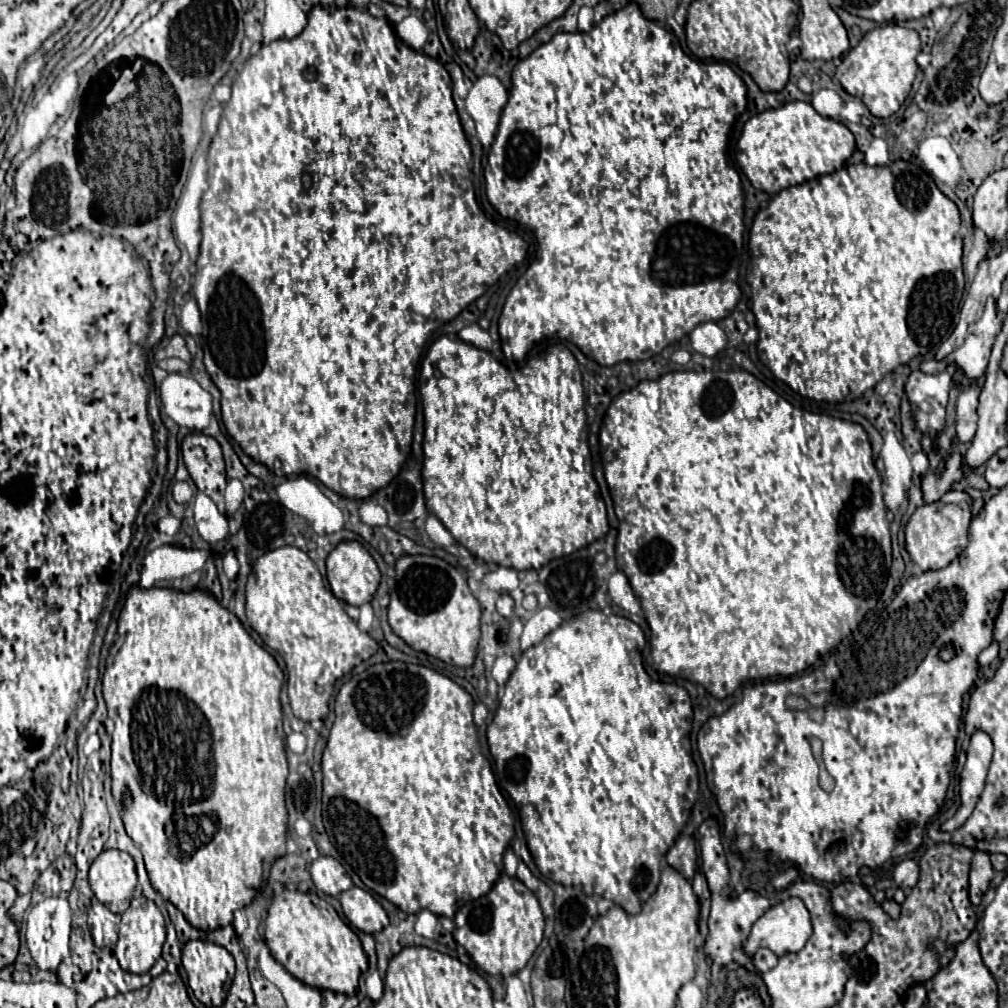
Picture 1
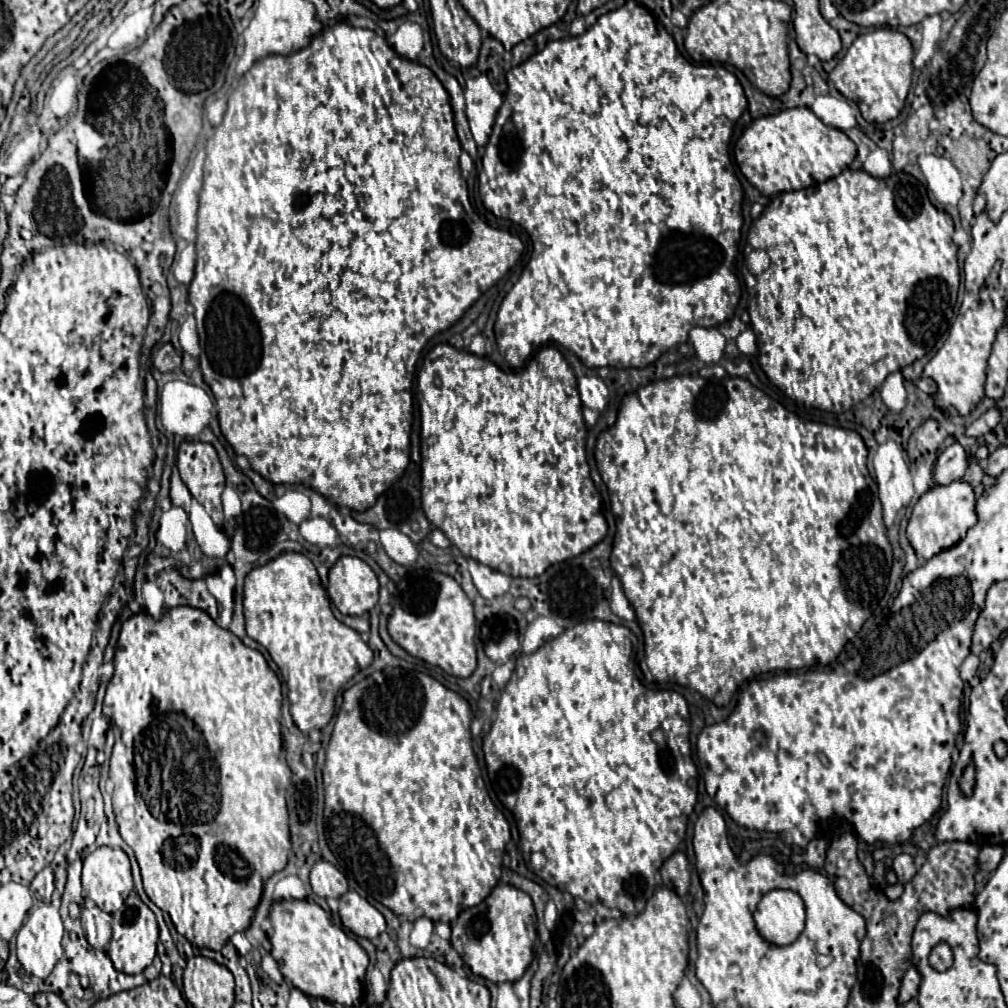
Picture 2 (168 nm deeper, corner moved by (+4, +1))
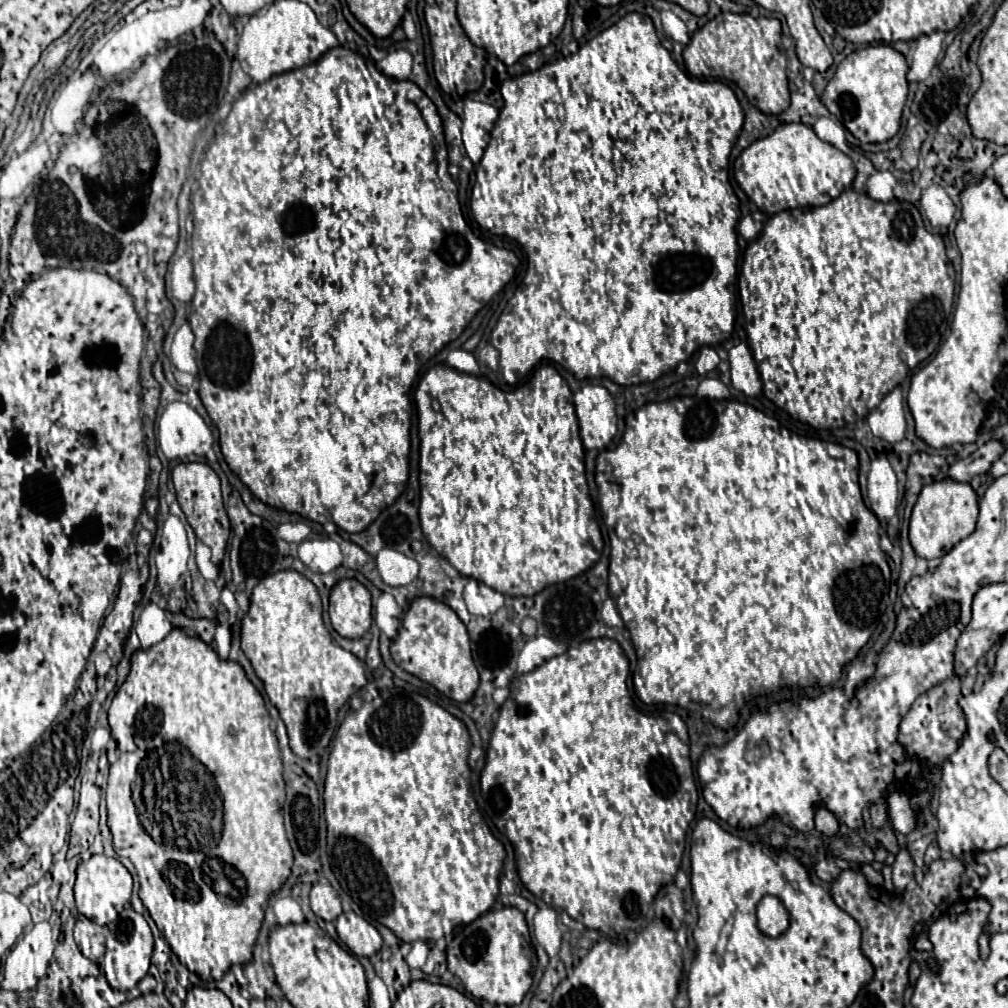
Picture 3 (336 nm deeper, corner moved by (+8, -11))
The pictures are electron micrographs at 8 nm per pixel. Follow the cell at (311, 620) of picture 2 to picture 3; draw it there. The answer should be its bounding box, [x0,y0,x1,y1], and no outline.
[241,570,367,758]

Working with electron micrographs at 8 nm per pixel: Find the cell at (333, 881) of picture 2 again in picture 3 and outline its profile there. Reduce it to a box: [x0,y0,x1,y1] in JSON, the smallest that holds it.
[311,882,341,922]

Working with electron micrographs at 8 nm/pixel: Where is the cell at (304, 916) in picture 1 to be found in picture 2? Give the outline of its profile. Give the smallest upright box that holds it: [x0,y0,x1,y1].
[269,900,369,1006]

